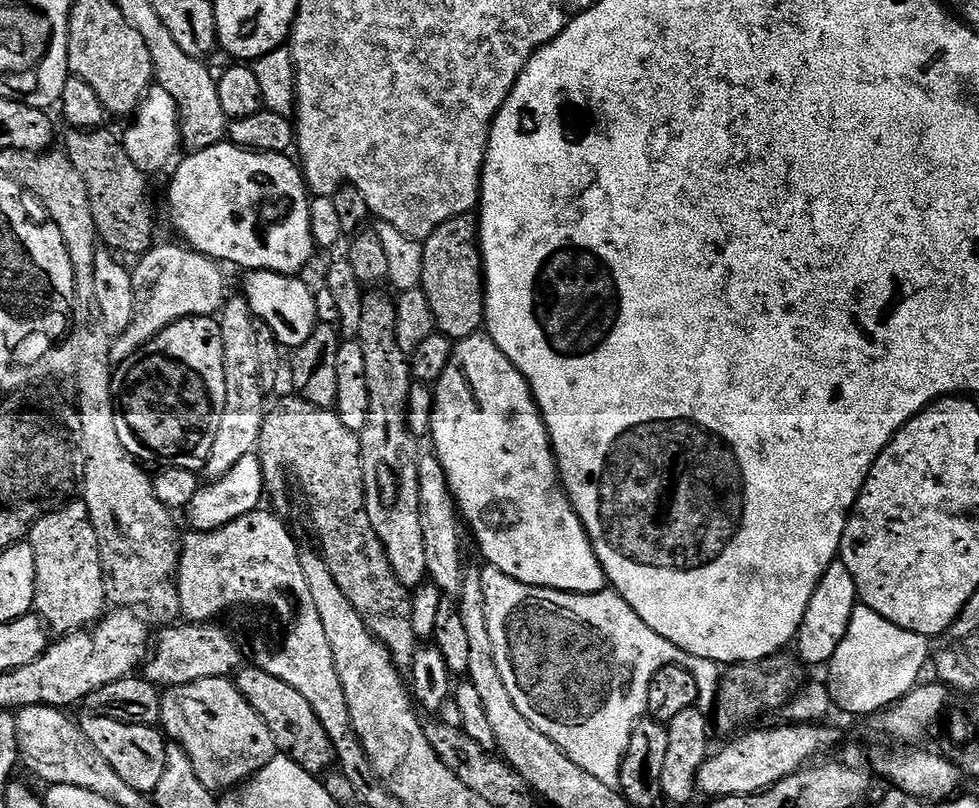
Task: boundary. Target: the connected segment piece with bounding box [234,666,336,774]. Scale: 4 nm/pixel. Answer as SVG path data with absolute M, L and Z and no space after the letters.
M244 666L235 673L234 679L241 692L254 706L254 710L264 719L272 737L276 739L277 749L290 757L298 766L313 774L324 774L328 767L333 767L336 760L336 747L332 745L326 726L314 712L310 704L294 686L282 682L274 674L265 672L263 667L248 668Z

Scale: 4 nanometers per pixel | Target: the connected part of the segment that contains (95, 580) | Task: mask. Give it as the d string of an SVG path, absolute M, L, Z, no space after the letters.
M69 502L57 511L47 512L32 527L27 543L34 550L36 563L35 615L53 633L60 632L56 634L71 634L95 625L106 612L106 573L88 507L82 502Z

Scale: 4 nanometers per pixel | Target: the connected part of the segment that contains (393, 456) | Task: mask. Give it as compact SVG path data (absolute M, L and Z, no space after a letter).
M372 290L365 295L362 302L362 326L360 327L360 335L358 337L362 346L362 354L366 354L366 387L370 389L370 418L366 422L363 432L359 433L360 445L362 446L362 458L364 459L364 493L366 494L366 502L368 503L368 513L370 520L374 522L374 530L380 535L384 549L388 556L392 559L392 565L396 567L396 577L403 582L403 585L410 590L415 590L429 579L428 563L426 562L426 538L424 537L424 514L422 510L422 494L420 493L419 466L422 449L420 449L421 441L412 433L408 425L408 403L410 402L410 390L413 386L412 366L410 363L409 353L402 350L402 346L398 344L398 334L396 333L396 300L388 297L384 292L376 292L380 290Z

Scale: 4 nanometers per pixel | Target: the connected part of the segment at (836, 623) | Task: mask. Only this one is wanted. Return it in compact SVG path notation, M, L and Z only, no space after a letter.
M833 562L822 574L820 581L816 583L814 594L810 598L808 609L800 623L798 656L805 665L822 664L824 666L834 658L835 650L846 636L851 615L854 614L857 605L858 597L850 570L846 570L842 562Z

